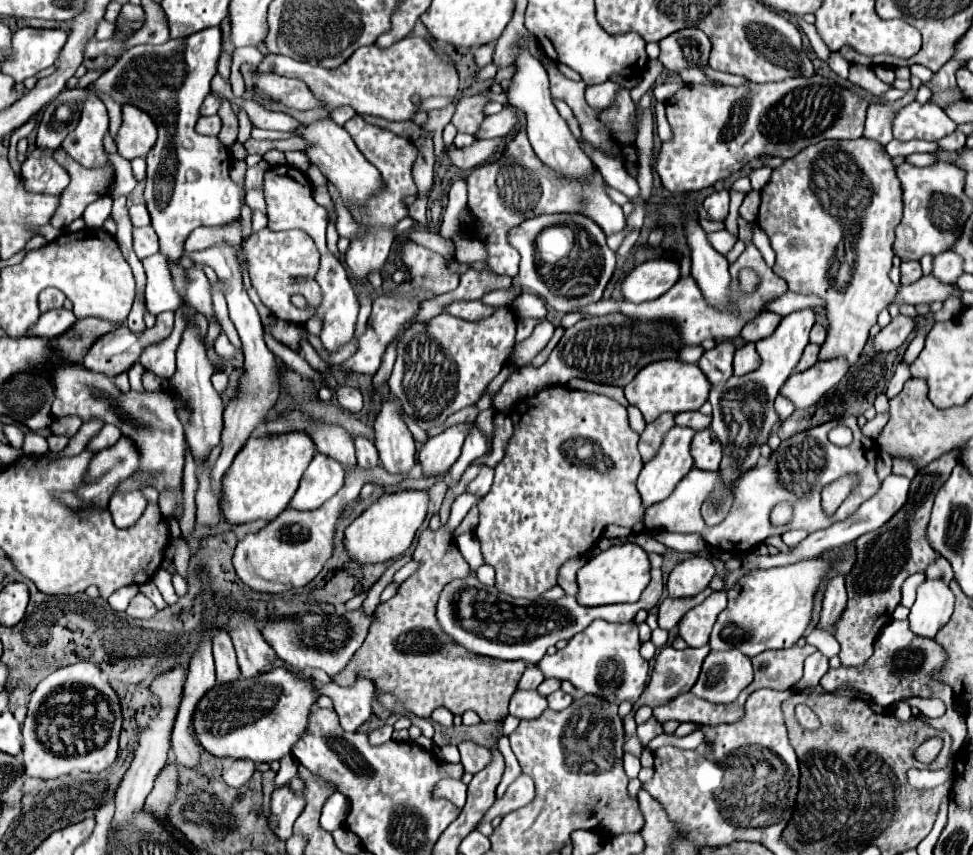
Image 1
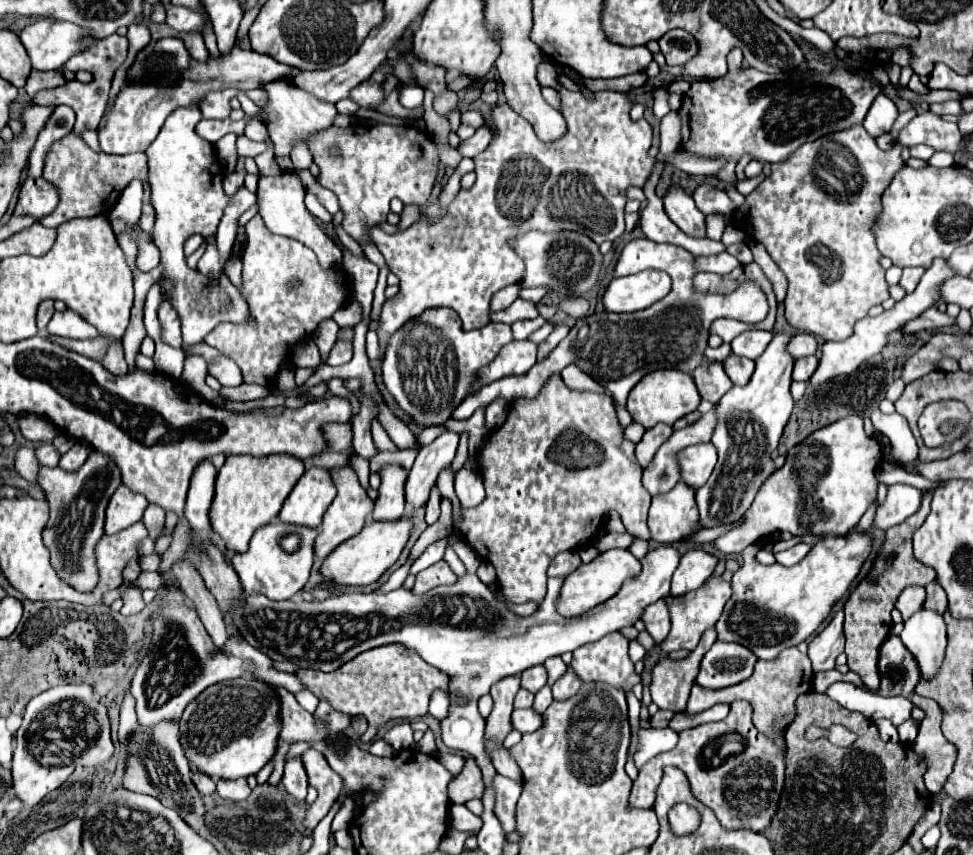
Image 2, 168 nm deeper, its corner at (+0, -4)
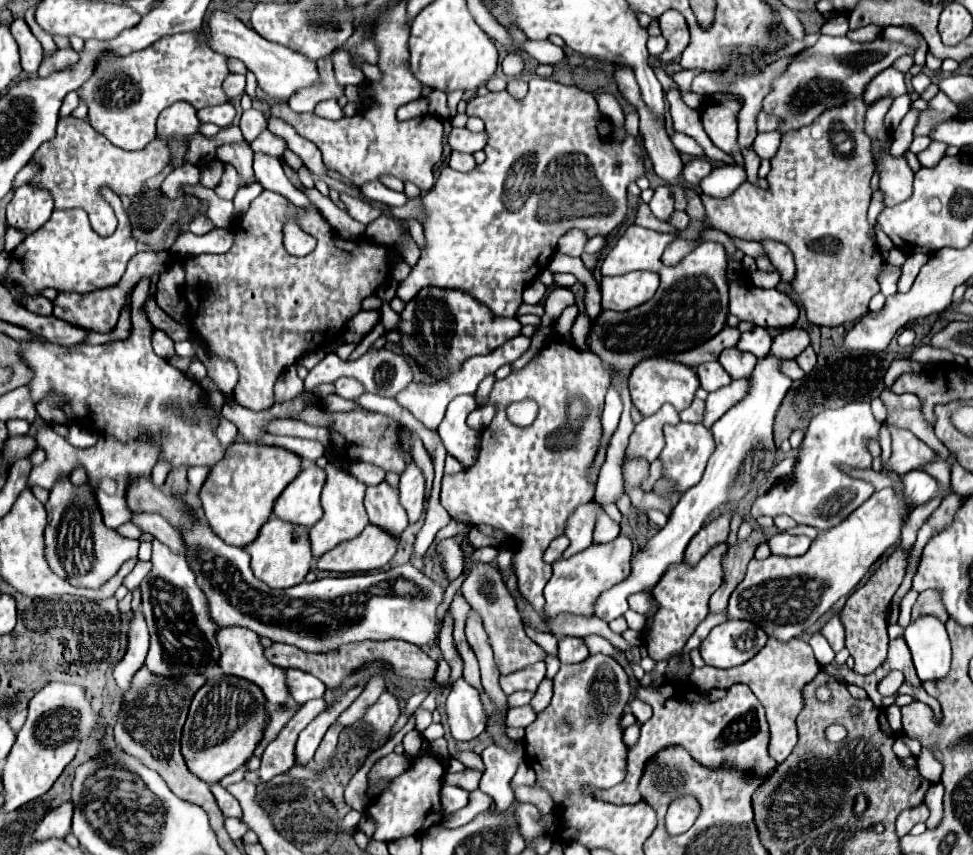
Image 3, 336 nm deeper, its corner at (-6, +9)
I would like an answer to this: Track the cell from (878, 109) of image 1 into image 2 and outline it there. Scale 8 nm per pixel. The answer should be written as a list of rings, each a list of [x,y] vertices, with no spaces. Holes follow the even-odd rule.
[[[878,95],[874,99],[874,105],[870,107],[870,113],[864,119],[864,129],[872,135],[872,137],[880,137],[884,133],[890,133],[894,121],[898,119],[898,109],[896,105],[886,97],[886,95]]]

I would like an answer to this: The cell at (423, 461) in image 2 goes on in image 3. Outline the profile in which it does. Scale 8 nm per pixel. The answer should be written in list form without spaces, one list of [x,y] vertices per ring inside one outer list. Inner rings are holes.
[[[410,464],[406,472],[400,476],[398,484],[400,504],[408,512],[408,522],[414,524],[422,516],[422,500],[424,500],[424,476],[416,464]]]

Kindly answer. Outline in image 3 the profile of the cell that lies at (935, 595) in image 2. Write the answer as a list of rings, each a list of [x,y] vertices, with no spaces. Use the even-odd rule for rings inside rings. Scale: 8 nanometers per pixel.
[[[922,592],[912,608],[912,620],[916,620],[918,616],[936,616],[938,620],[946,622],[948,620],[948,612],[944,610],[942,602],[940,602],[940,592]]]

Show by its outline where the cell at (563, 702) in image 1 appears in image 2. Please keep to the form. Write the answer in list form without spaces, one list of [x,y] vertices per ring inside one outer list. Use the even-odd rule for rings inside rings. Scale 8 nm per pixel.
[[[568,669],[566,675],[552,685],[552,695],[554,695],[556,701],[566,701],[566,699],[570,699],[570,697],[574,697],[578,693],[580,685],[582,685],[580,679]]]

